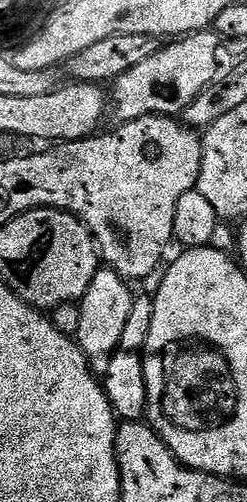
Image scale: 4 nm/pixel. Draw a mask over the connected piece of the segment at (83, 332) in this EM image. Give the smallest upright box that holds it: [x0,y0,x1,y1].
[74,268,134,376]

